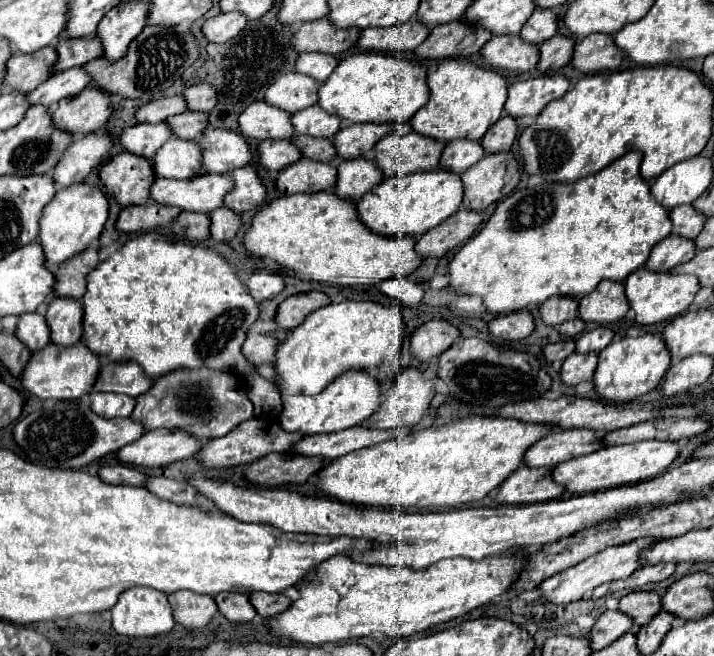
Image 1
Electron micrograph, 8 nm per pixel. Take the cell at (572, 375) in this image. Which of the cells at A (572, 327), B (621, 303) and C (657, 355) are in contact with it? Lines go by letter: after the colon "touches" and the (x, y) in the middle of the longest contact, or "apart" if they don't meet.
A: apart
B: apart
C: touches (596, 365)

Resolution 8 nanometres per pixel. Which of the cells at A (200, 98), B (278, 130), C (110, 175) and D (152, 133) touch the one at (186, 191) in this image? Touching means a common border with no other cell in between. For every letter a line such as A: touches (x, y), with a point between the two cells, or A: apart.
A: apart
B: apart
C: touches (150, 189)
D: apart

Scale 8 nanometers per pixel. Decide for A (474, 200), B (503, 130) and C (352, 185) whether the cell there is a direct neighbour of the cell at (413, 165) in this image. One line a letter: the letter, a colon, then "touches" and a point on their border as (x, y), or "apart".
A: apart
B: apart
C: touches (377, 165)

